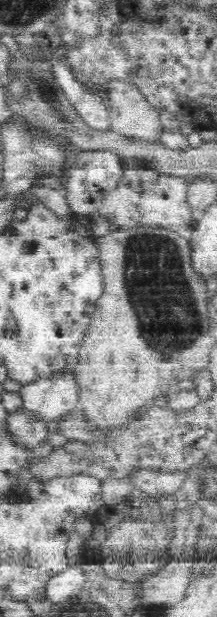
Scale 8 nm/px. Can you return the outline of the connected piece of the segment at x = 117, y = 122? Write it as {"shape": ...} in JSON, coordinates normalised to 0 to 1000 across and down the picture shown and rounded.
{"shape":[[[507,135],[502,149],[479,156],[488,173],[507,182],[512,212],[553,216],[599,225],[664,227],[691,233],[747,233],[747,219],[756,219],[760,211],[737,199],[737,185],[608,135]]]}

